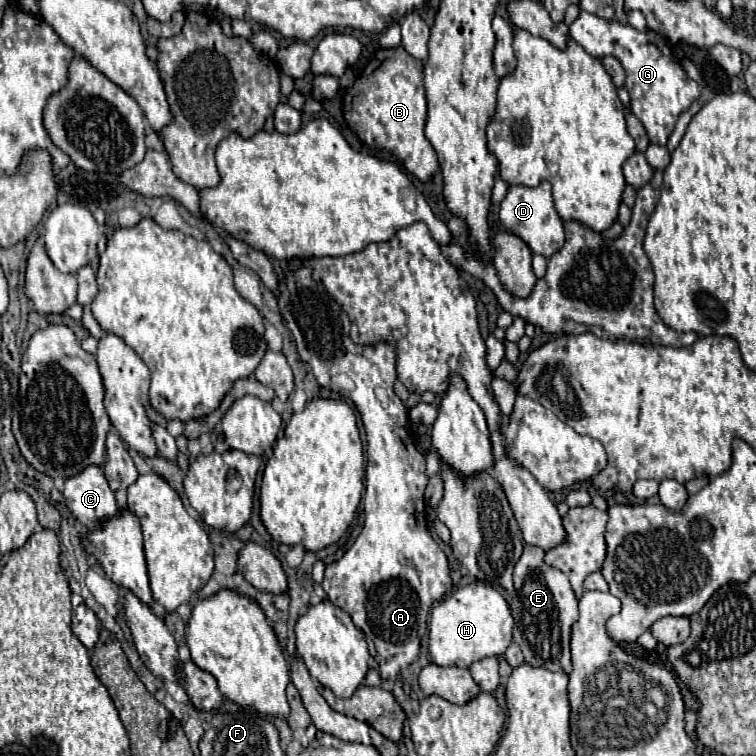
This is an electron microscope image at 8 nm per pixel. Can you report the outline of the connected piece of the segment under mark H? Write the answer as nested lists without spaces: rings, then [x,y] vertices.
[[[470,583],[448,593],[432,609],[430,617],[430,661],[442,667],[470,667],[474,661],[492,655],[504,655],[512,641],[514,617],[510,605],[494,587]]]

